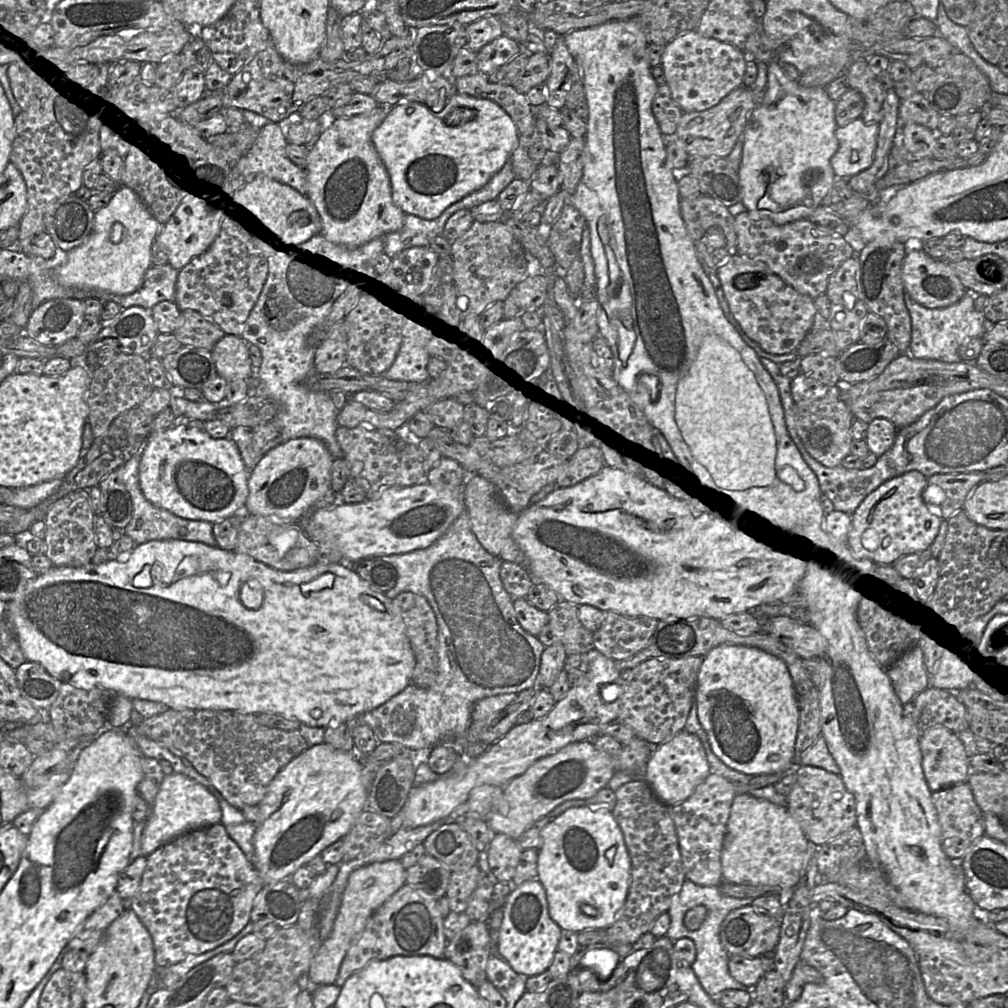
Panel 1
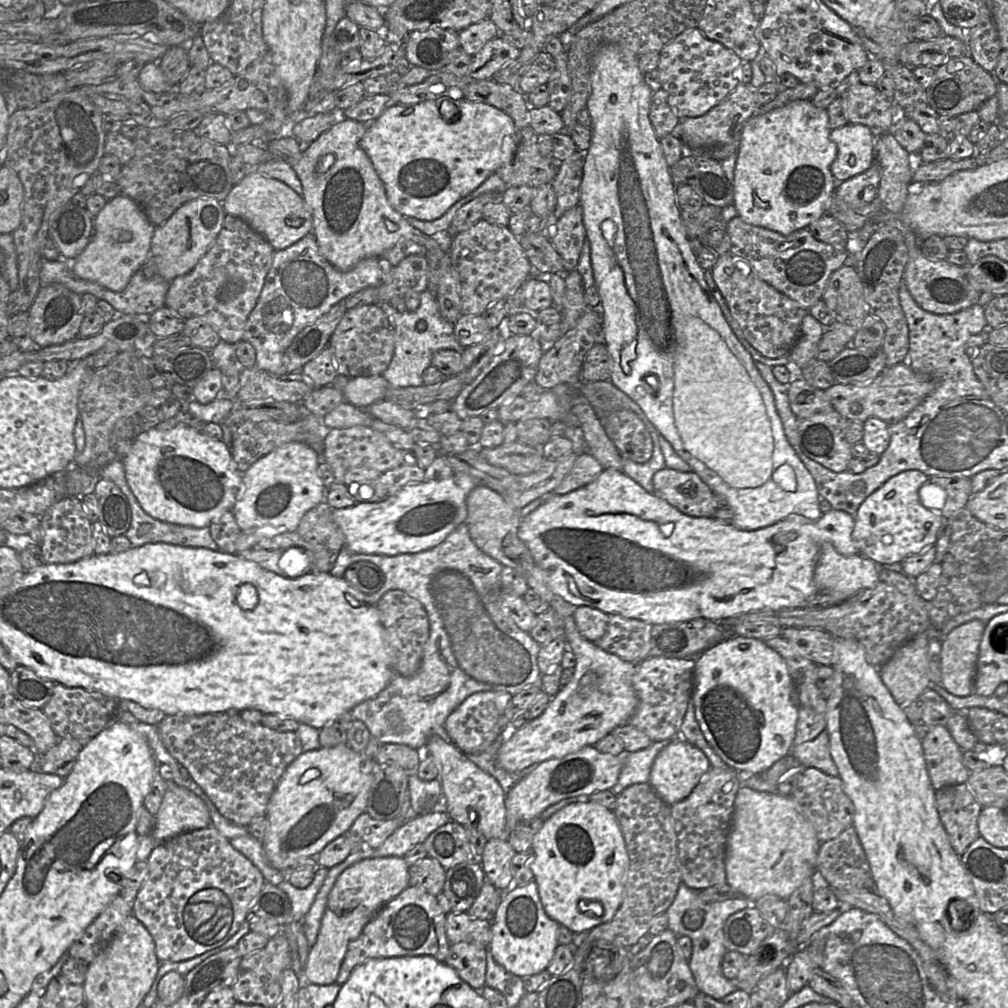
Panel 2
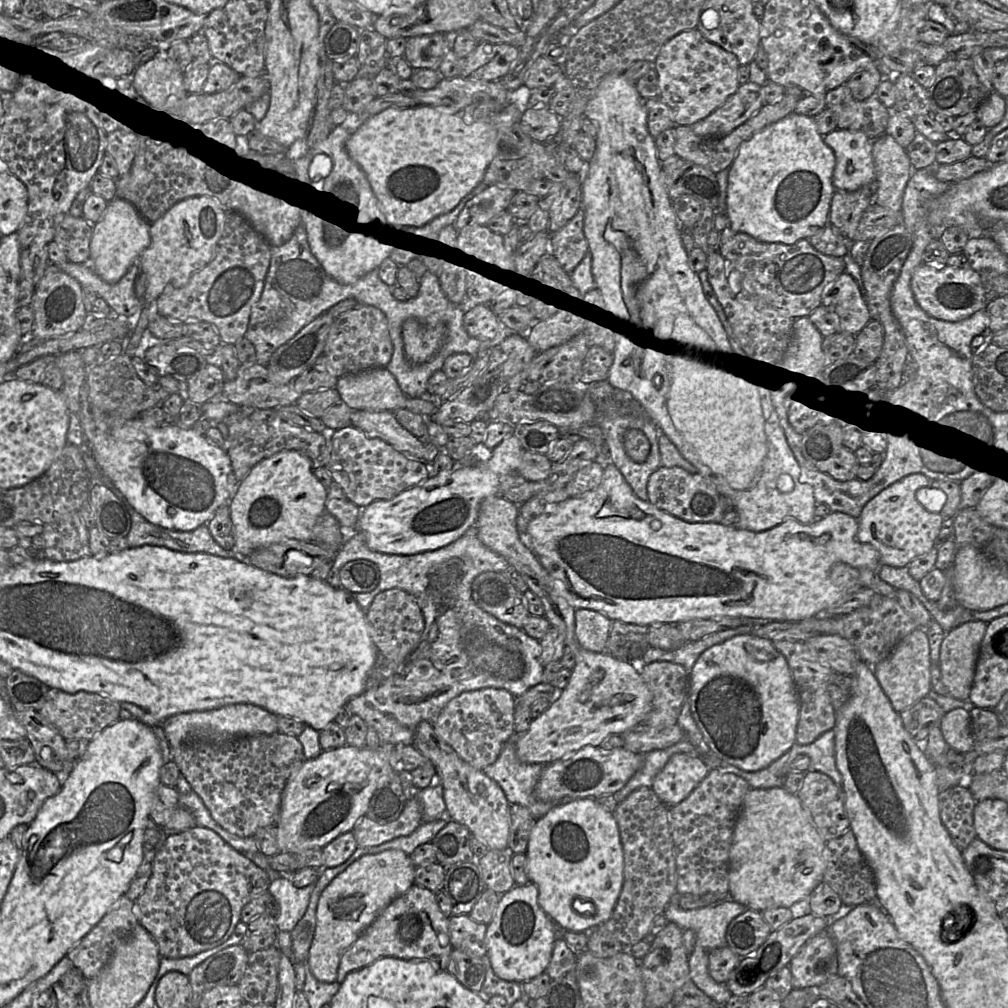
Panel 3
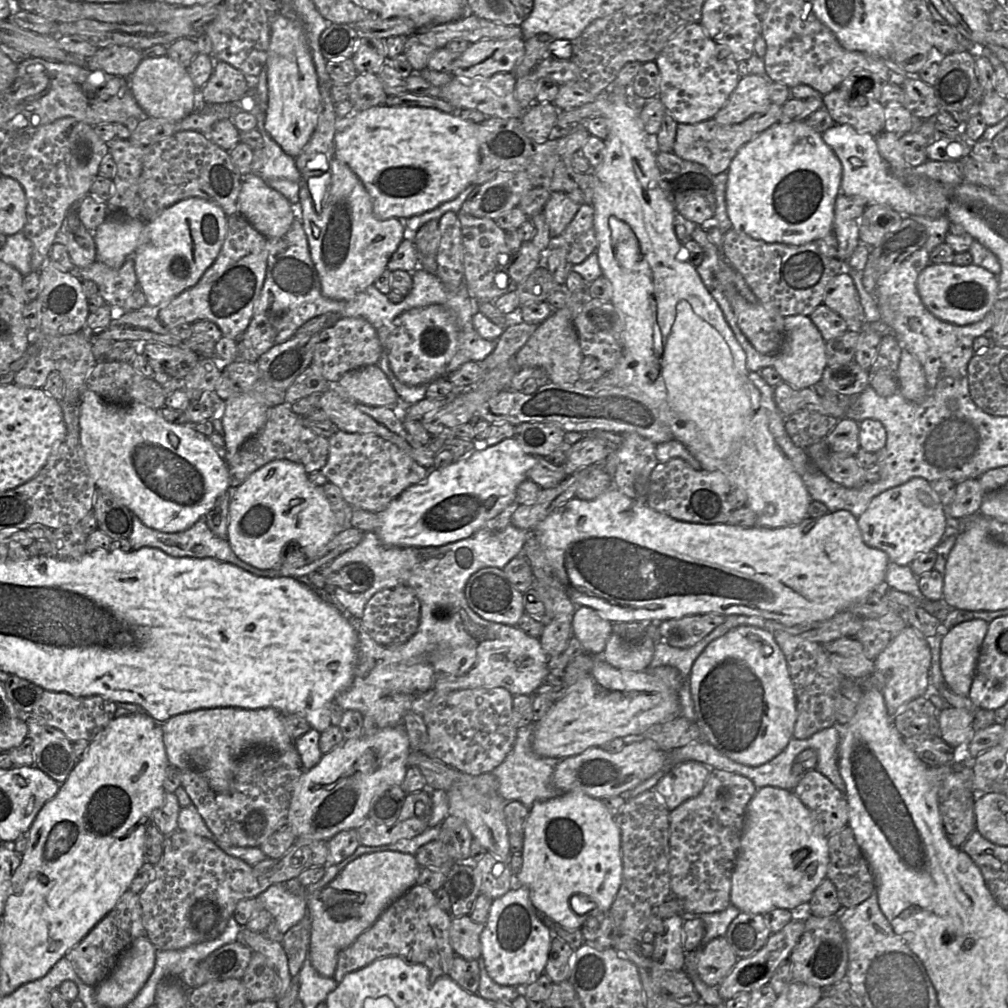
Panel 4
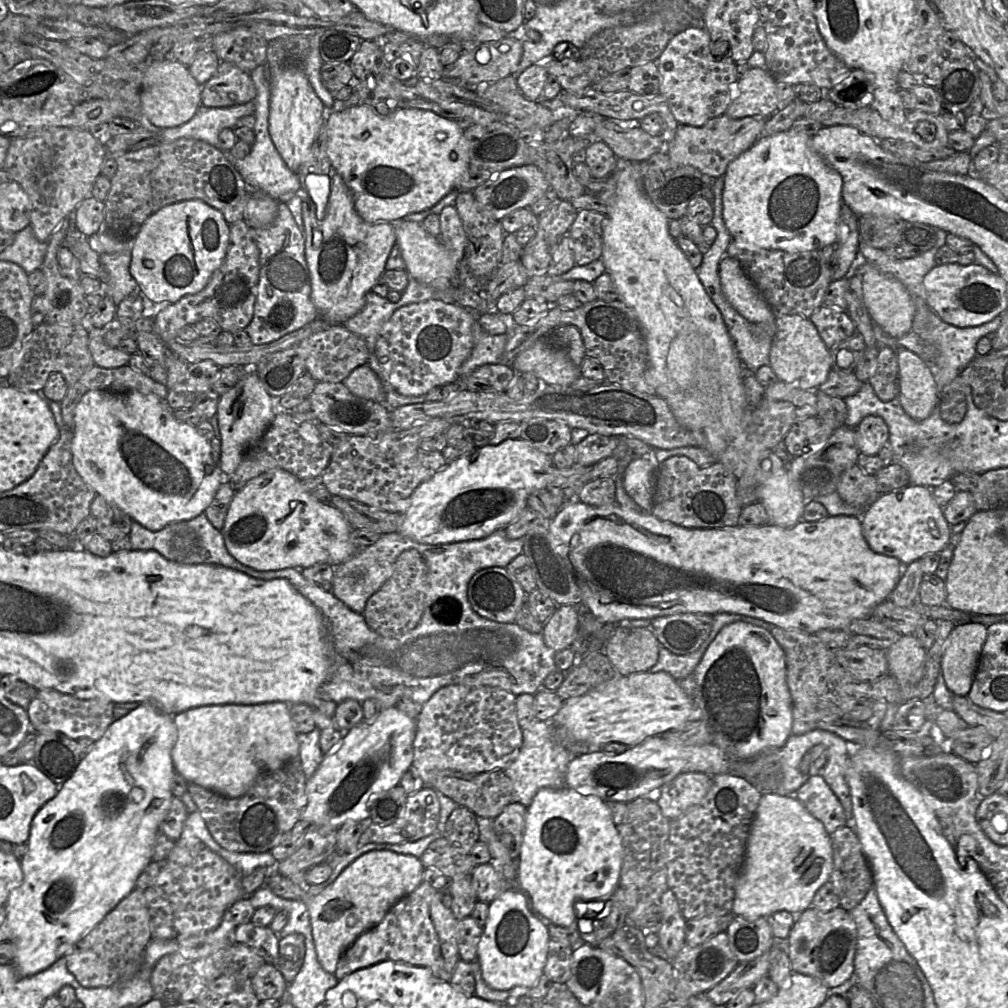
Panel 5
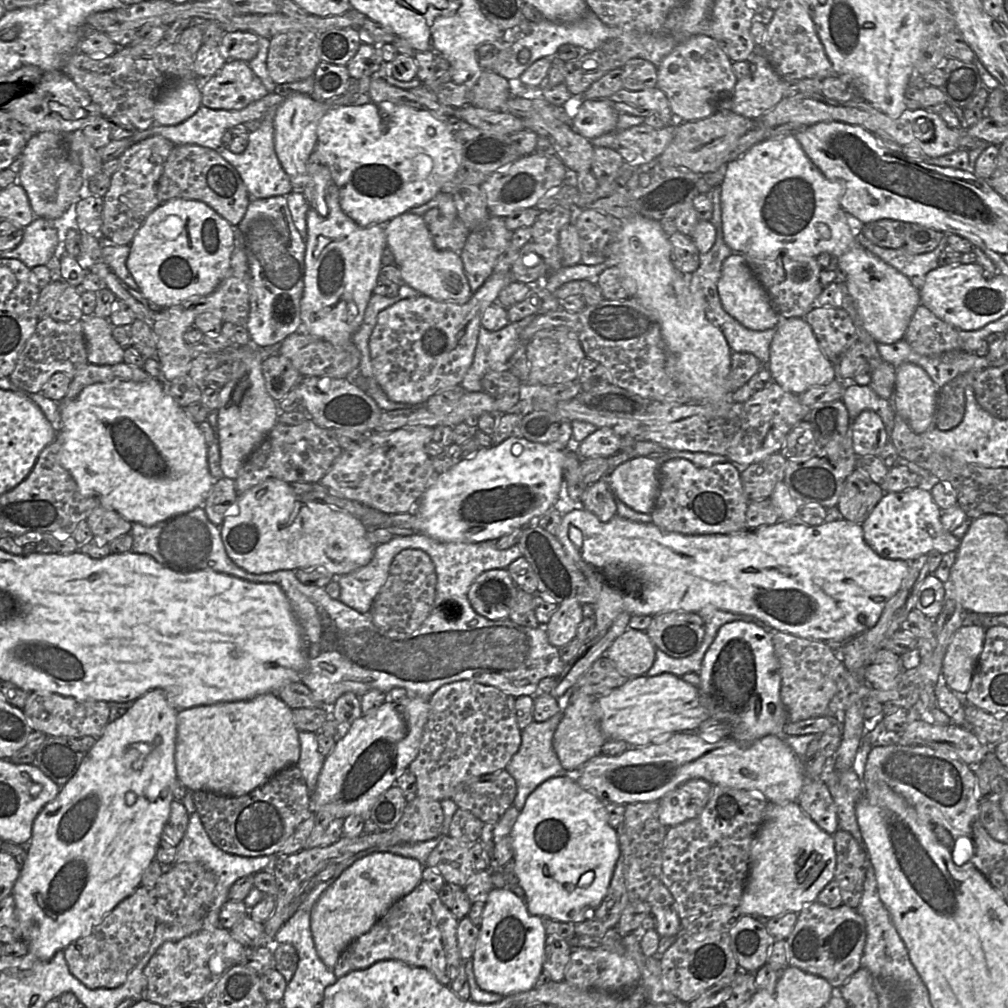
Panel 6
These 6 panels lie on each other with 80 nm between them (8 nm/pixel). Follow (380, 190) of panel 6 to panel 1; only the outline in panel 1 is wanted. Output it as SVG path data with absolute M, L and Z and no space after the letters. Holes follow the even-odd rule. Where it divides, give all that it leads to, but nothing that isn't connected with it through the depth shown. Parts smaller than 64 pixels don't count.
M457 92L447 99L439 112L433 112L427 105L417 101L393 105L386 118L374 130L372 142L389 174L393 202L405 214L432 220L453 203L482 188L501 170L516 150L519 135L509 114L496 102ZM455 108L472 109L475 115L459 125L448 126L443 119Z

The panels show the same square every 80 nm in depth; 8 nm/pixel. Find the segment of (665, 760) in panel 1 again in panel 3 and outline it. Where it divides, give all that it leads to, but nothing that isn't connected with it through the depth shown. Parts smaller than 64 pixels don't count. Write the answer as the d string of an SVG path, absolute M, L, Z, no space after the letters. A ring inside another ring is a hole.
M677 753L656 775L652 789L671 808L685 800L709 771L710 768L701 757Z

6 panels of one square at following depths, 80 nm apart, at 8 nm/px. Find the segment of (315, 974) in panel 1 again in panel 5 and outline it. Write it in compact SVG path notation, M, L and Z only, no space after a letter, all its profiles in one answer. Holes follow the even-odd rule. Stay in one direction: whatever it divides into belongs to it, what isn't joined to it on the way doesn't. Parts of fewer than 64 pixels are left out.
M375 850L358 857L317 895L308 894L307 887L300 887L274 870L270 870L264 886L279 897L305 903L317 959L325 971L334 974L342 954L358 937L376 927L398 901L424 881L424 870L420 859L413 855Z

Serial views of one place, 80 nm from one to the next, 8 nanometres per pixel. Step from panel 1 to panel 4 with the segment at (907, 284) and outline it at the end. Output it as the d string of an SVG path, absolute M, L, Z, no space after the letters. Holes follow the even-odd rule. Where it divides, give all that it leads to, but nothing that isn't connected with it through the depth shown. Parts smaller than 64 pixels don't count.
M929 264L917 278L917 290L925 307L936 318L959 326L982 320L1001 296L998 276L974 264Z

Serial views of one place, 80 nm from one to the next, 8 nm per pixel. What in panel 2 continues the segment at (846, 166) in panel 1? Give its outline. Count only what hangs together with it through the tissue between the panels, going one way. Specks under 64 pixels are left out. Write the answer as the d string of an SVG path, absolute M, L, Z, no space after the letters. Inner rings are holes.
M846 124L831 131L830 139L837 145L837 156L831 172L837 182L844 182L868 170L874 163L875 139L862 124Z

